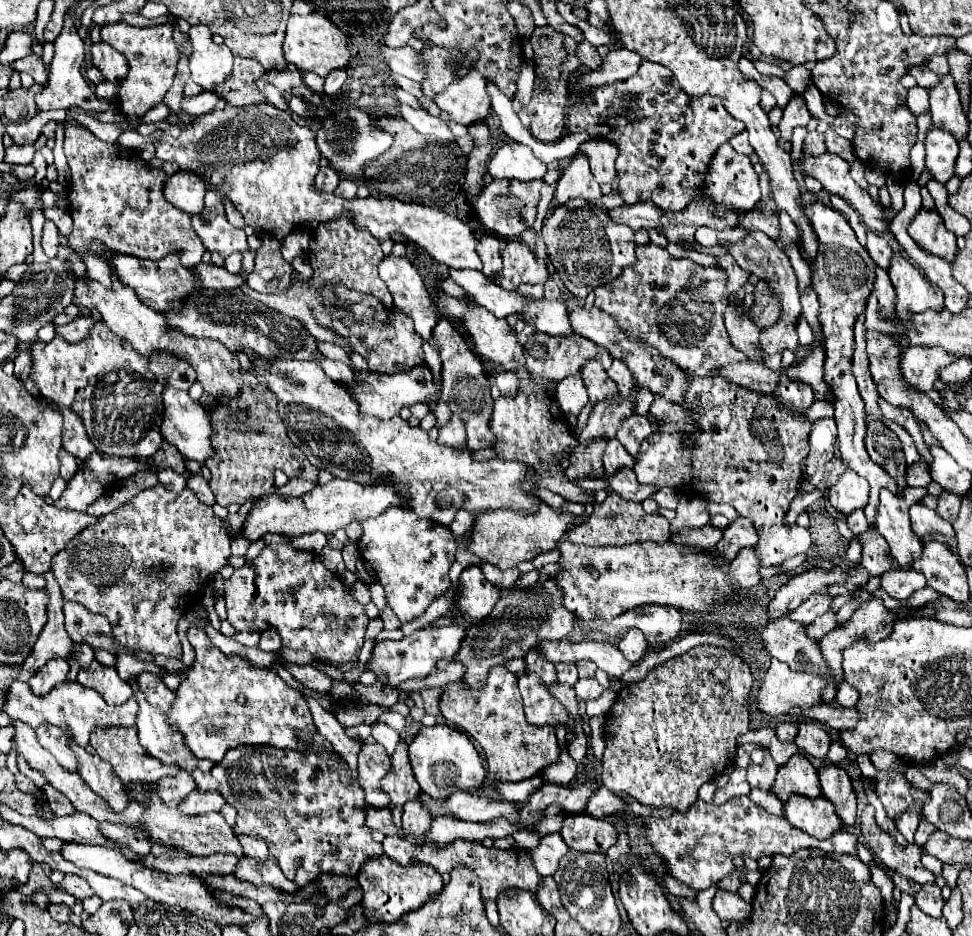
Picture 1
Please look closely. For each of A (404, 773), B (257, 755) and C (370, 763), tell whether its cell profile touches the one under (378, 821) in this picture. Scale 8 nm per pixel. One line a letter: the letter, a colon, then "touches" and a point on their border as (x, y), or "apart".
A: touches (392, 818)
B: touches (365, 820)
C: touches (378, 806)

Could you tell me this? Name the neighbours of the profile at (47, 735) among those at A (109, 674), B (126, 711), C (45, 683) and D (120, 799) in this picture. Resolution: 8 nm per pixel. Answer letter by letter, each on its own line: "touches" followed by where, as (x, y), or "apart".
A: apart
B: touches (54, 726)
C: apart
D: touches (74, 753)

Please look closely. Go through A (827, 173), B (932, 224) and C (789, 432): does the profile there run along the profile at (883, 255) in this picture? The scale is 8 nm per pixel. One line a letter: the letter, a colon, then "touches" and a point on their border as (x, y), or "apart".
A: touches (875, 232)
B: apart
C: apart

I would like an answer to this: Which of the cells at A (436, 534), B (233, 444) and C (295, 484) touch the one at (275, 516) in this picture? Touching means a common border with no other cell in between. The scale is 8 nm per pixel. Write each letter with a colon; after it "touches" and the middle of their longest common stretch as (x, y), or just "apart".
A: touches (382, 512)
B: touches (264, 496)
C: touches (292, 495)

